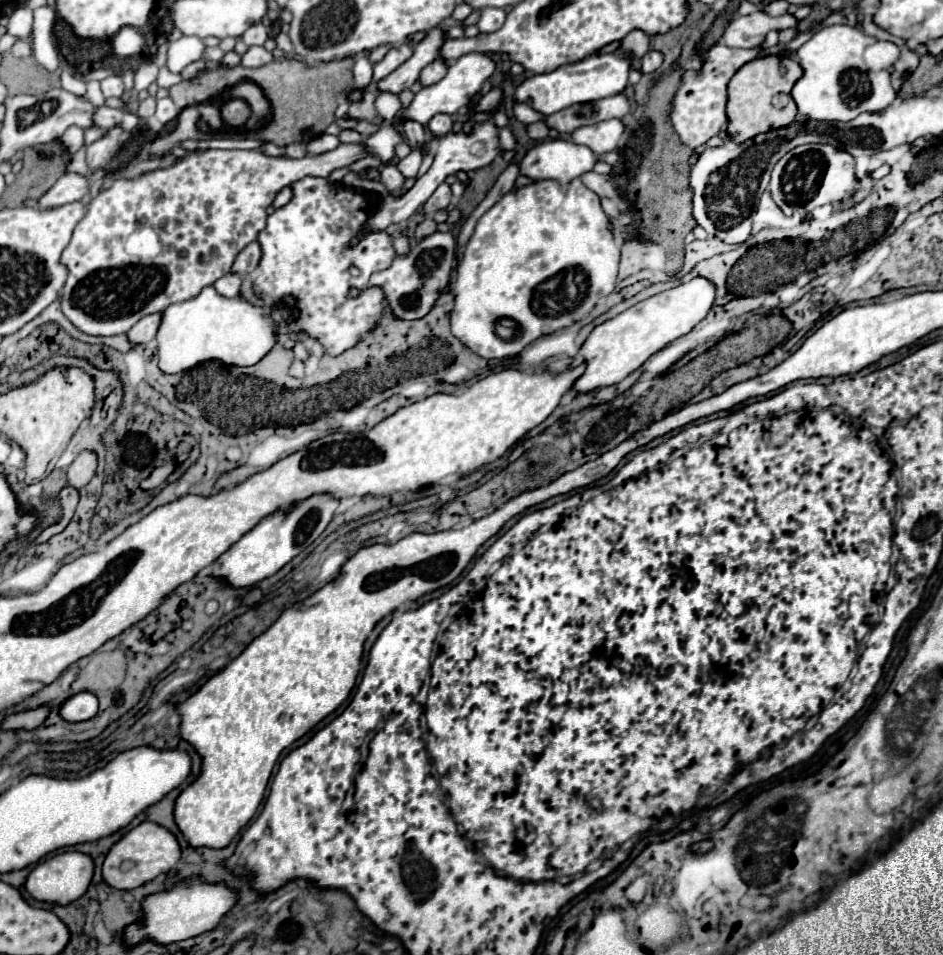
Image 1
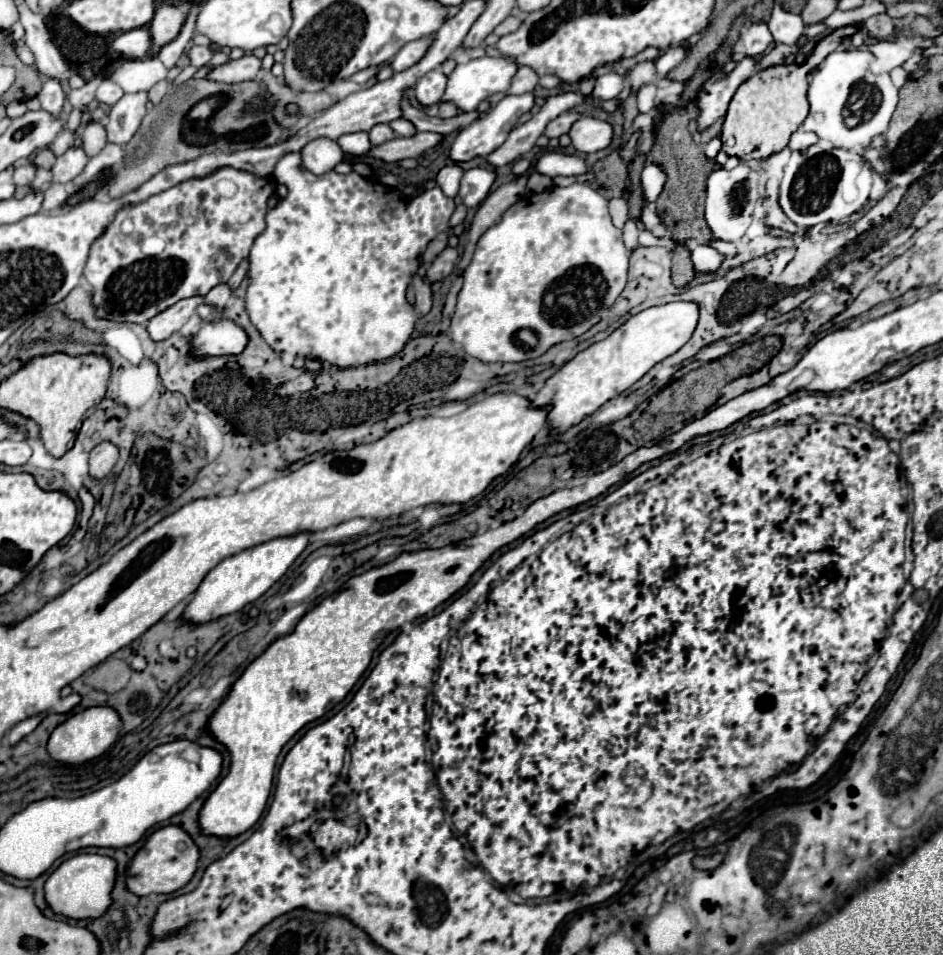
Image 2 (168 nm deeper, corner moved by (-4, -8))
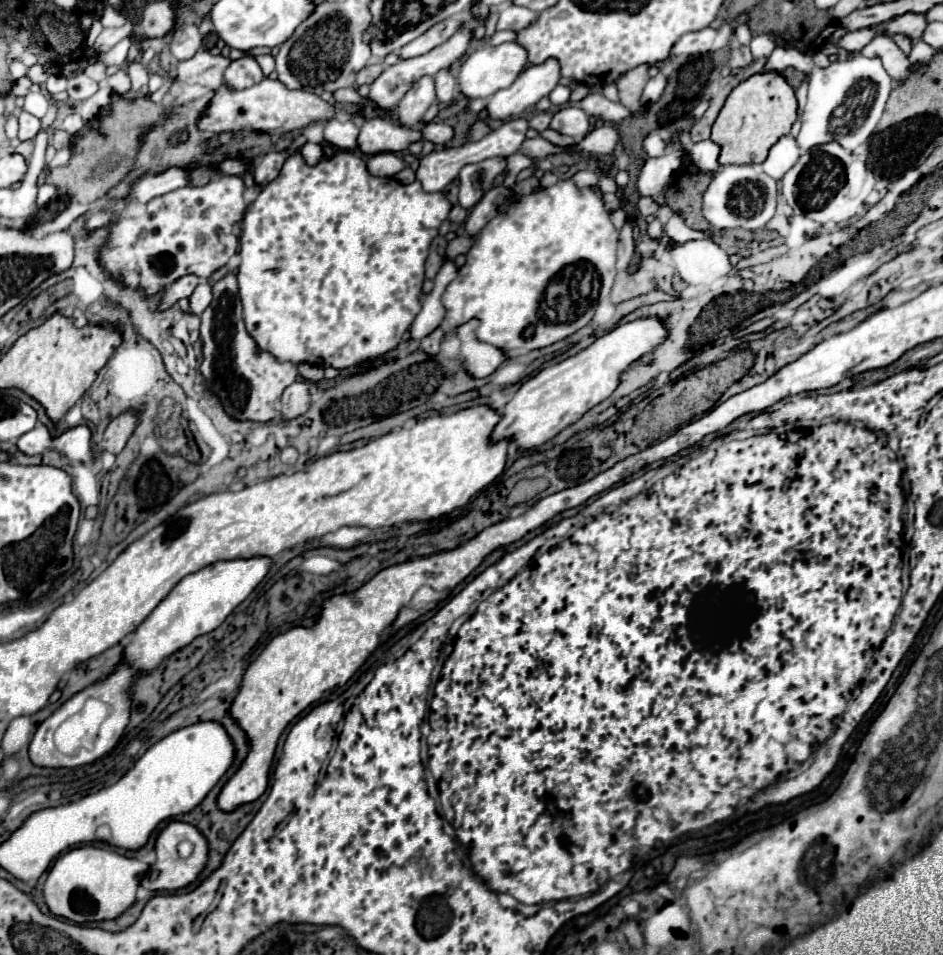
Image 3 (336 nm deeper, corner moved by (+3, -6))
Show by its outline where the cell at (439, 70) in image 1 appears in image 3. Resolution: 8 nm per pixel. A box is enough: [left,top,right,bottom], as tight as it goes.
[398,75,434,127]

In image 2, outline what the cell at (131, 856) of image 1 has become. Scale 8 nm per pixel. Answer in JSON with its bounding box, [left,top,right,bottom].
[127,825,199,897]

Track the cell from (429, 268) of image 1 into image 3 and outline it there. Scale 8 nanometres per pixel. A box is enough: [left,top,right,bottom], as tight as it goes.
[446,235,474,259]

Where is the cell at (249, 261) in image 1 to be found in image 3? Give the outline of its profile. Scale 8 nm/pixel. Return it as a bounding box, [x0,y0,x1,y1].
[200,273,298,421]

